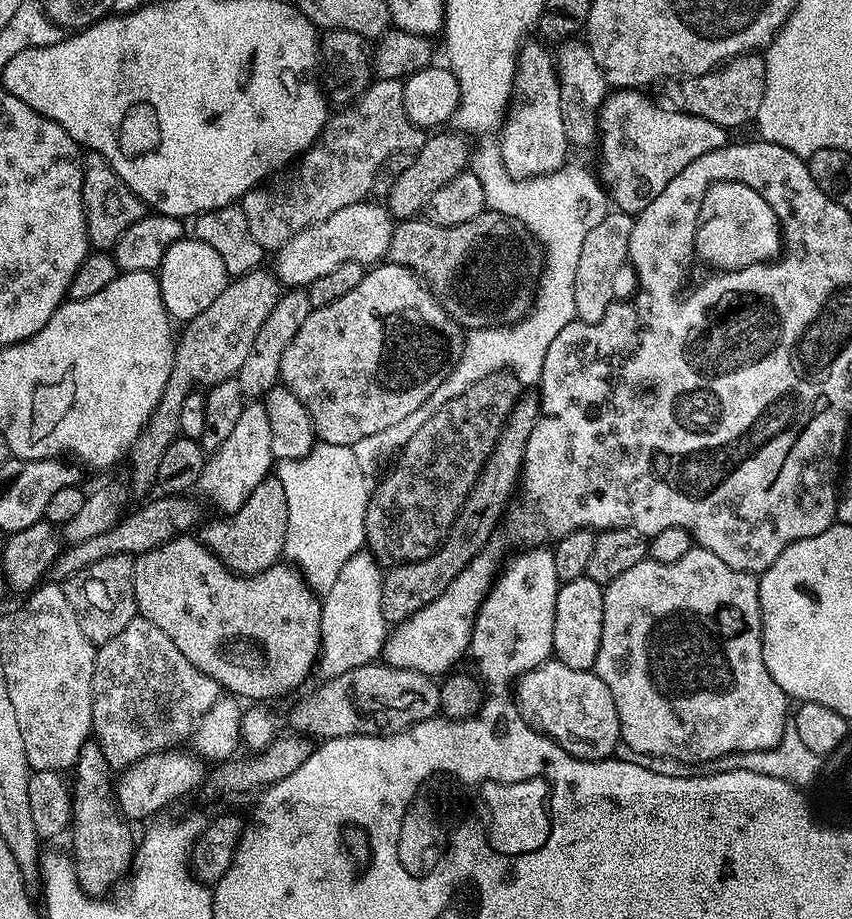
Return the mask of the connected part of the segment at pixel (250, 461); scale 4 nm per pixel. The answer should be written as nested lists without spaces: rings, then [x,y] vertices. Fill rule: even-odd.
[[[245,403],[242,418],[234,425],[234,434],[222,442],[222,446],[205,459],[200,475],[198,492],[212,504],[221,508],[221,513],[231,514],[238,511],[242,502],[254,494],[254,486],[270,475],[274,468],[274,457],[270,450],[270,418],[266,418],[263,403]]]

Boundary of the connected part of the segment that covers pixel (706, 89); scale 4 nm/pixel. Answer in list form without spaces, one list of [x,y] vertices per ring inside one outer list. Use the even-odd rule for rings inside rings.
[[[758,54],[736,56],[718,68],[701,76],[669,78],[663,81],[663,99],[671,107],[683,110],[698,118],[707,118],[723,128],[736,127],[755,121],[765,93],[765,62]]]

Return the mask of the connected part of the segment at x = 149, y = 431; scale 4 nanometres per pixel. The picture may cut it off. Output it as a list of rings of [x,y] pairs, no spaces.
[[[257,270],[233,279],[206,310],[183,325],[184,333],[181,336],[179,333],[174,344],[172,369],[170,378],[166,378],[166,390],[162,390],[162,398],[154,414],[150,414],[142,434],[134,441],[126,457],[126,464],[132,467],[133,493],[148,492],[154,488],[158,462],[162,462],[166,446],[170,446],[170,442],[180,435],[178,414],[182,410],[182,402],[186,402],[186,394],[201,386],[231,380],[236,377],[238,370],[242,370],[242,362],[246,362],[246,354],[250,354],[250,346],[254,346],[254,338],[258,330],[262,330],[262,322],[270,318],[270,310],[278,306],[282,295],[282,285],[275,271],[264,271]]]

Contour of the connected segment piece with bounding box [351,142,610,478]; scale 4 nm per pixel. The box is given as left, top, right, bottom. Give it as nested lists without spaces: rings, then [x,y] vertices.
[[[499,143],[484,144],[477,152],[475,149],[471,153],[470,171],[476,175],[478,182],[482,182],[488,208],[524,224],[544,250],[544,272],[536,289],[536,302],[532,311],[517,324],[471,329],[464,337],[462,358],[458,358],[454,370],[442,378],[442,386],[438,386],[438,390],[434,390],[434,394],[430,394],[418,410],[413,410],[407,418],[401,418],[395,426],[378,430],[378,434],[369,434],[352,444],[359,469],[368,478],[375,477],[381,471],[380,460],[388,452],[397,453],[406,442],[410,442],[410,438],[414,438],[414,433],[433,416],[438,406],[450,402],[450,398],[458,398],[458,394],[478,382],[478,378],[507,370],[516,375],[522,386],[539,385],[542,362],[546,362],[550,342],[554,342],[558,333],[576,319],[574,274],[578,270],[578,257],[582,255],[582,242],[586,242],[586,234],[590,234],[590,230],[594,230],[594,226],[598,226],[598,222],[602,222],[610,211],[610,197],[603,183],[595,175],[592,177],[582,165],[572,163],[565,163],[563,168],[545,176],[515,180],[502,162]]]

